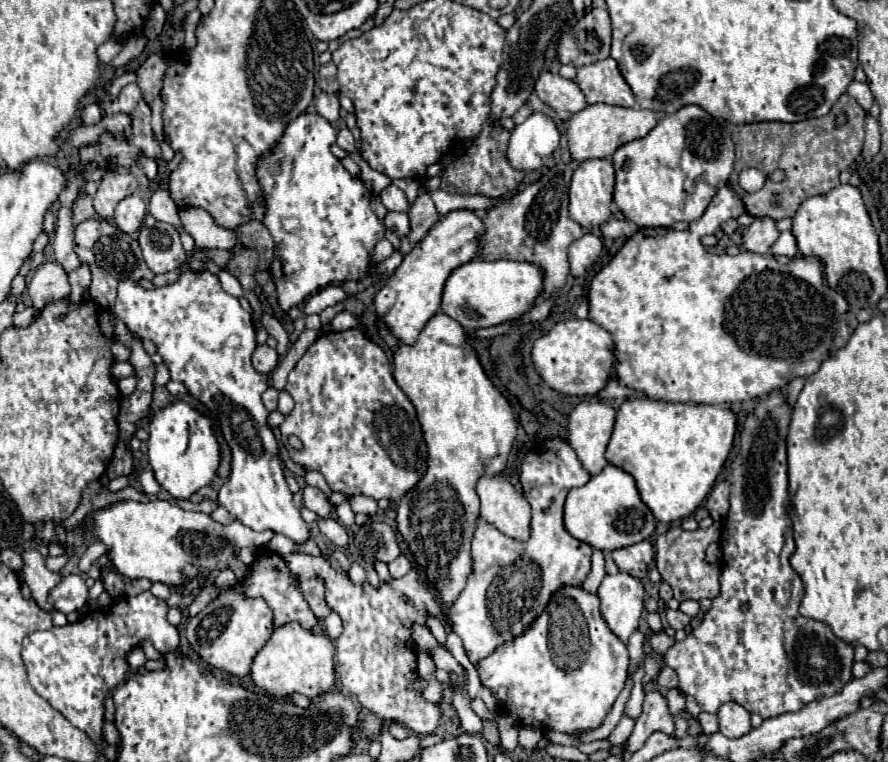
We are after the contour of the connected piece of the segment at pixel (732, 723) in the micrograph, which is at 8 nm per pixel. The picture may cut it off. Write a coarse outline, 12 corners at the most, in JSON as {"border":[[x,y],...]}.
{"border":[[739,703],[719,707],[719,731],[743,737],[751,727],[749,711]]}

